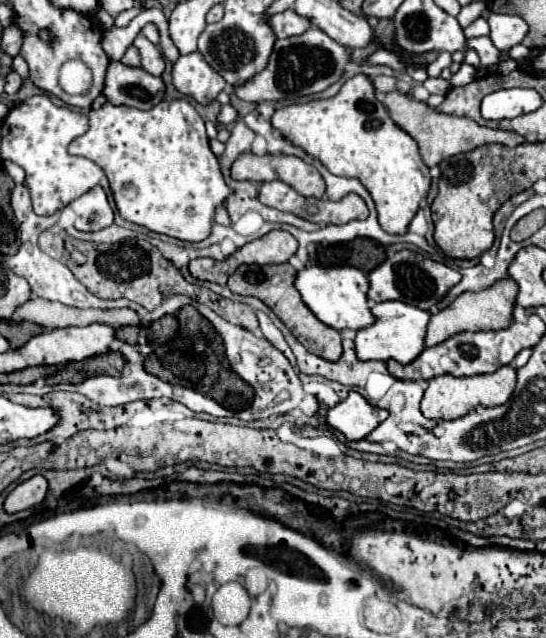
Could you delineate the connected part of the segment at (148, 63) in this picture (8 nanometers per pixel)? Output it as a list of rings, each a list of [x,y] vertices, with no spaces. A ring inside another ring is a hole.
[[[138,34],[138,38],[134,40],[134,46],[140,50],[140,58],[142,58],[142,68],[154,76],[161,76],[165,70],[166,62],[162,55],[162,50],[158,46],[154,46],[150,40],[146,40],[144,36]]]

